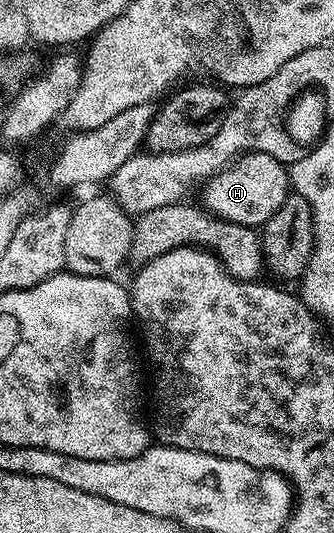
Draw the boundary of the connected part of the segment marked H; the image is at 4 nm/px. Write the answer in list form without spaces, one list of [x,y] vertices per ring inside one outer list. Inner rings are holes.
[[[243,153],[236,161],[231,161],[209,181],[201,186],[201,204],[209,213],[223,217],[225,221],[251,227],[265,226],[268,219],[280,209],[292,192],[292,177],[287,166],[267,153]]]

